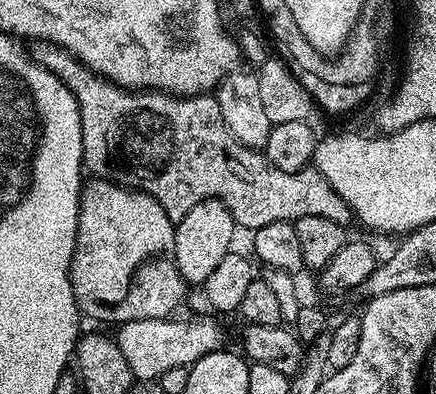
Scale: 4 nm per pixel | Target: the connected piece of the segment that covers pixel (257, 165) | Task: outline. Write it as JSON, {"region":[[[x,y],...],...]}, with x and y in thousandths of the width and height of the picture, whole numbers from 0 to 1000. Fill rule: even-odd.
{"region":[[[108,102],[85,104],[83,119],[76,124],[73,140],[87,155],[89,168],[101,178],[110,178],[119,188],[128,188],[128,198],[142,203],[147,218],[156,218],[165,228],[165,249],[174,249],[174,269],[183,279],[183,320],[188,322],[188,414],[195,434],[209,449],[227,457],[259,457],[287,475],[310,480],[321,487],[337,487],[349,503],[358,503],[376,528],[376,543],[385,543],[385,553],[394,561],[411,561],[422,553],[422,543],[431,543],[431,533],[440,533],[440,523],[450,523],[461,508],[502,508],[514,513],[514,523],[523,523],[523,533],[532,543],[539,571],[548,581],[569,579],[585,584],[615,566],[635,558],[679,561],[688,553],[706,553],[722,548],[725,553],[752,553],[761,563],[794,574],[807,558],[807,541],[798,520],[784,508],[780,492],[755,470],[736,442],[718,421],[704,421],[686,431],[686,437],[654,437],[651,431],[633,431],[633,421],[624,421],[610,409],[608,393],[594,378],[562,376],[534,340],[523,330],[523,320],[514,310],[514,289],[505,289],[505,259],[498,241],[466,239],[459,244],[394,244],[388,234],[365,234],[360,228],[300,228],[296,223],[278,223],[273,213],[259,213],[245,203],[241,193],[225,190],[202,168],[193,168],[165,137],[156,137],[156,127],[147,127],[138,117],[115,112]]]}

